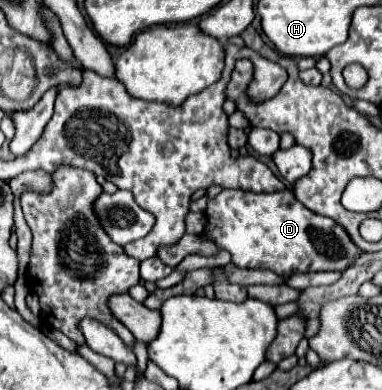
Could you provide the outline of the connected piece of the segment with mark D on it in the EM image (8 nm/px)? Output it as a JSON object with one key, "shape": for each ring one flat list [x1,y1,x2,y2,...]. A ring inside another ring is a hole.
{"shape":[[223,190,209,200,205,238,215,240,231,252,231,262,239,268,269,268,277,274,345,270,357,256,345,228,335,220,305,208,291,190,255,194,247,190]]}

